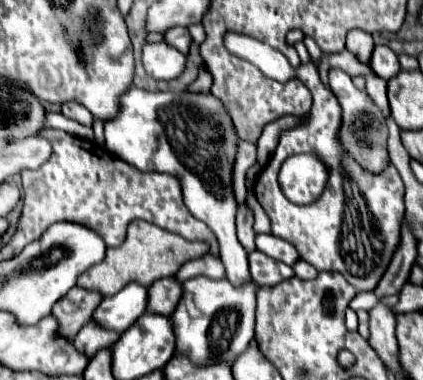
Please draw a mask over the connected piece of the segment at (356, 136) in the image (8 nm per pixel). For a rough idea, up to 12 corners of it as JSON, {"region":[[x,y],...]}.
{"region":[[329,71],[339,137],[369,171],[387,165],[385,115],[345,71]]}

